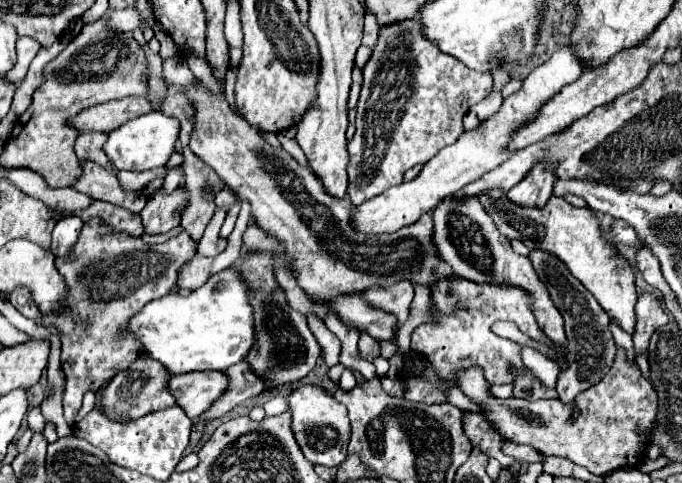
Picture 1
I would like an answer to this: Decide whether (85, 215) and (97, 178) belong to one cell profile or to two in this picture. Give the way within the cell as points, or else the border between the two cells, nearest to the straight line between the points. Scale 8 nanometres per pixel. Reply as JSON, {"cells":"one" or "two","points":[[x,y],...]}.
{"cells":"two","points":[[94,199],[112,203],[113,205],[125,208],[126,210],[133,212],[134,214],[139,214]]}

